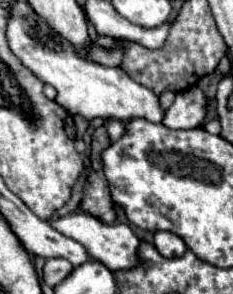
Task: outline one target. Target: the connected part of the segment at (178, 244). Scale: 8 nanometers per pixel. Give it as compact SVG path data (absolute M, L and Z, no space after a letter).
M157 231L155 233L155 247L163 257L181 257L187 251L187 245L183 239L171 231Z

